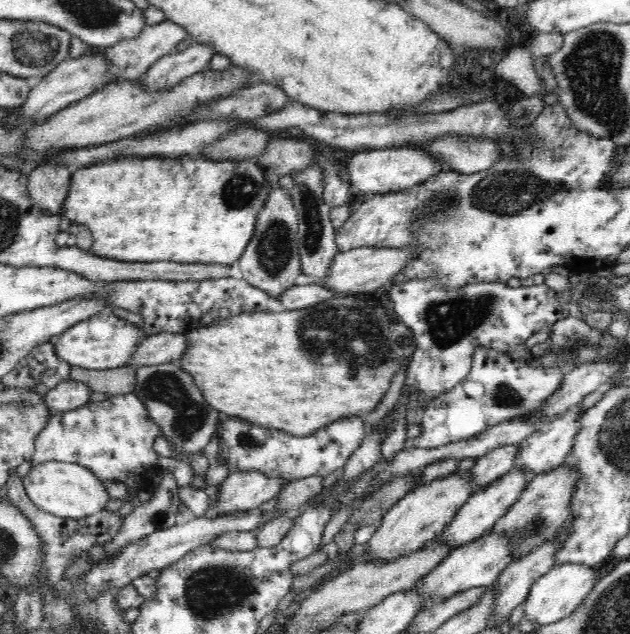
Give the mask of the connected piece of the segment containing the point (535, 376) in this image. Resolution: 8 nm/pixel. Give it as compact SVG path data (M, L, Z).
M478 348L474 354L474 366L466 381L479 382L484 387L484 394L473 399L464 392L464 384L458 383L454 390L442 394L429 402L422 410L422 432L415 439L404 442L402 450L412 447L440 448L446 444L454 444L461 440L468 440L500 422L510 421L510 418L526 417L526 414L536 412L546 403L565 380L566 372L560 367L531 368L527 361L514 360L487 348Z

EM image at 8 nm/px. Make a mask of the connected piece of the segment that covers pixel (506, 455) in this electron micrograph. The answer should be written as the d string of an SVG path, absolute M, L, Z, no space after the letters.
M521 442L516 443L500 446L478 459L477 464L471 469L473 483L478 489L513 470L522 448Z

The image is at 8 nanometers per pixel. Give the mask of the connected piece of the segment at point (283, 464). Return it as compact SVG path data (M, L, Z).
M222 414L216 426L216 432L218 433L217 443L221 448L220 458L223 459L220 461L218 458L220 467L222 462L225 462L230 473L256 471L268 476L268 478L284 479L285 485L309 476L324 478L336 470L344 469L353 453L361 446L361 440L366 431L360 417L346 417L314 431L314 434L298 437L274 428L260 428L260 426L250 424L250 422L242 422L242 418Z

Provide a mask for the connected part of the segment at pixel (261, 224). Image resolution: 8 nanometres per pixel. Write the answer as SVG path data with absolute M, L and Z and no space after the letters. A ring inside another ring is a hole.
M266 175L270 186L269 198L256 214L256 223L249 245L239 260L243 278L250 285L277 298L284 290L294 286L294 280L302 274L299 253L299 218L291 200L290 191L284 190L276 176Z

